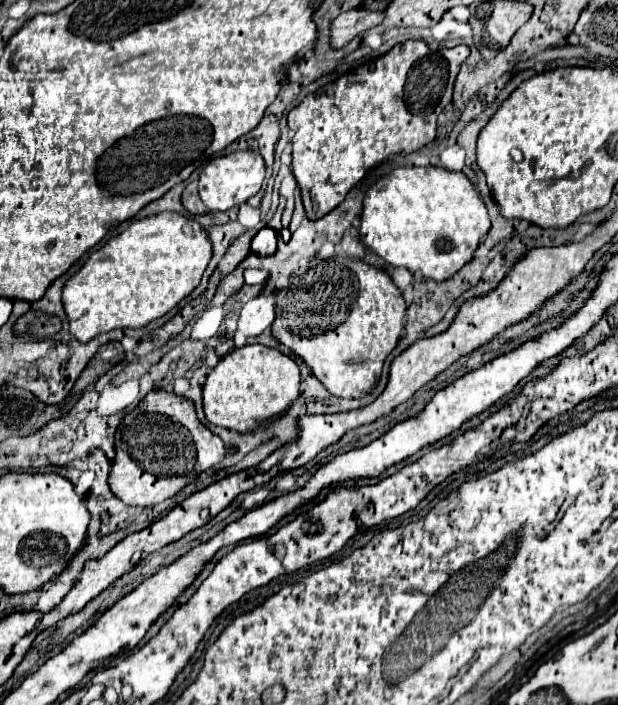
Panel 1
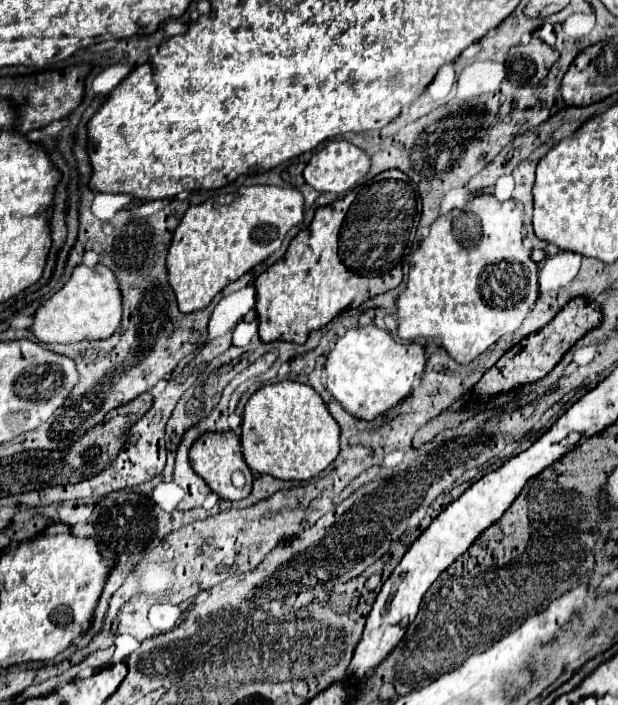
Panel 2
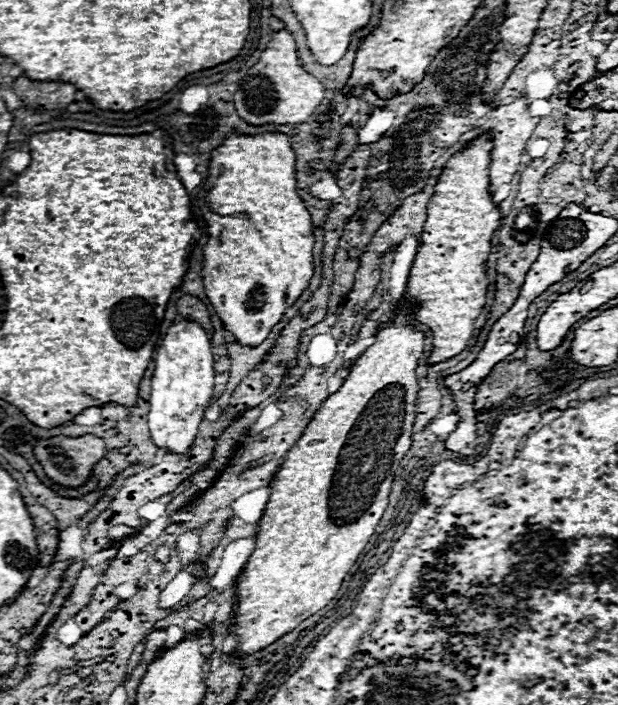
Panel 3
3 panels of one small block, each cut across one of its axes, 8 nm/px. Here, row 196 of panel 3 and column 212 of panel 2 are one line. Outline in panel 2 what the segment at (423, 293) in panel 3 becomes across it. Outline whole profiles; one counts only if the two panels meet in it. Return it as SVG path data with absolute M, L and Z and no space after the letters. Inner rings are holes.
M204 432L198 436L198 440L190 446L188 454L192 470L202 476L202 480L210 486L212 492L216 492L224 500L242 500L252 492L252 470L246 466L242 448L240 448L240 438L232 432ZM234 474L236 474L236 484L234 484Z

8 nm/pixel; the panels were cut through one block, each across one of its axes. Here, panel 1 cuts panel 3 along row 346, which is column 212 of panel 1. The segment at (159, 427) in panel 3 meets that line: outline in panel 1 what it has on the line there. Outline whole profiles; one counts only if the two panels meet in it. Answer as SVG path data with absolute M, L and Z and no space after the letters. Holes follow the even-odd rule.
M252 150L216 156L200 172L200 178L198 178L200 200L212 212L224 212L224 210L230 210L234 206L240 206L260 190L260 186L264 182L264 172L266 172L266 166L262 162L262 156L254 154Z

